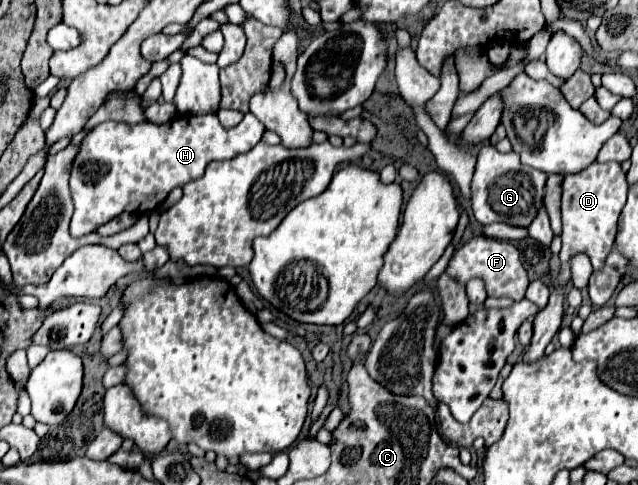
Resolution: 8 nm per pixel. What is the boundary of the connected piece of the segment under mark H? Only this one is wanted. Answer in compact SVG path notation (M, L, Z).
M216 114L178 116L166 124L98 124L82 140L82 148L72 166L70 190L76 210L70 234L90 234L122 212L144 214L158 208L170 190L200 178L206 166L214 160L230 160L252 150L262 140L264 132L264 124L252 114L246 114L244 120L230 130L218 122Z

